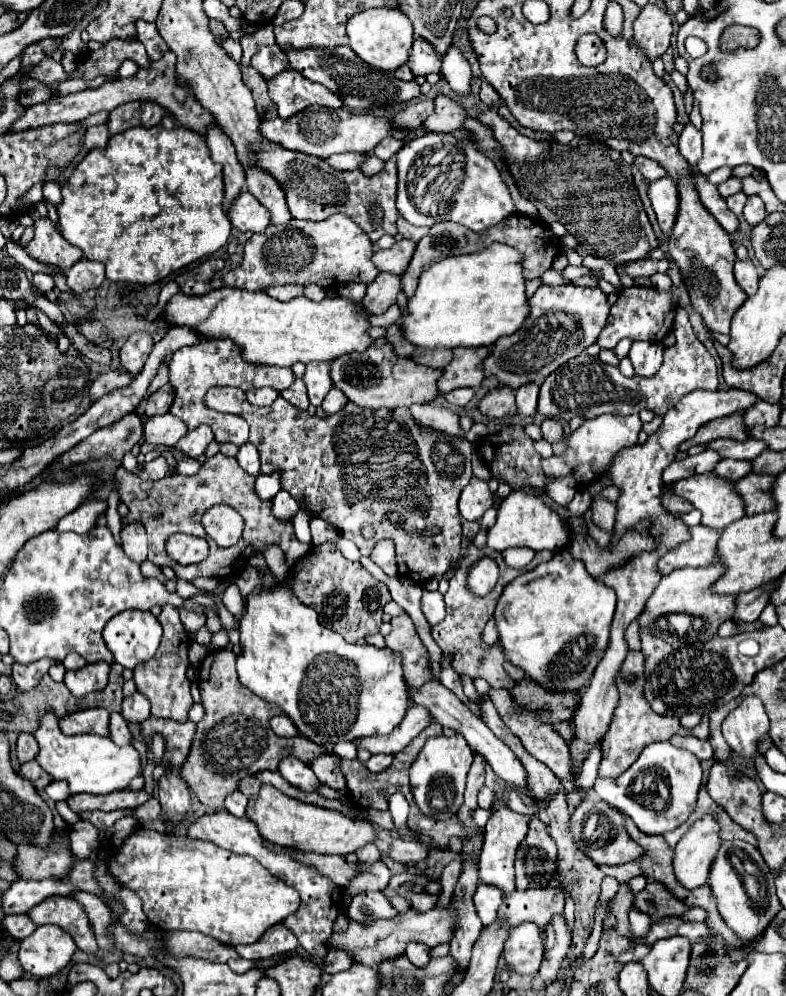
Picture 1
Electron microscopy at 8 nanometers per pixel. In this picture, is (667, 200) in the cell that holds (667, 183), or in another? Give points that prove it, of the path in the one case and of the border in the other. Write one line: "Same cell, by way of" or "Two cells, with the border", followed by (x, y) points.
Same cell, by way of (660, 193)

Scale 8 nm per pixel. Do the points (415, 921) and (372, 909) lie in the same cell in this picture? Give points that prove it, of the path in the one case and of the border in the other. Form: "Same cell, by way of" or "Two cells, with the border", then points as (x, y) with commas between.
Two cells, with the border (349, 919), (352, 919), (354, 922), (361, 922), (362, 924), (370, 925), (372, 922), (378, 921), (379, 919), (395, 918), (399, 914)

